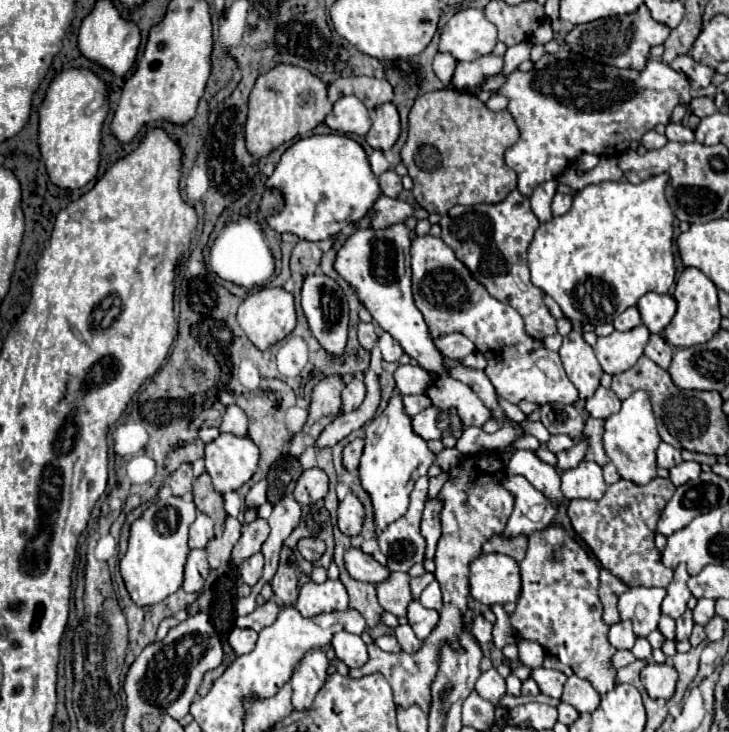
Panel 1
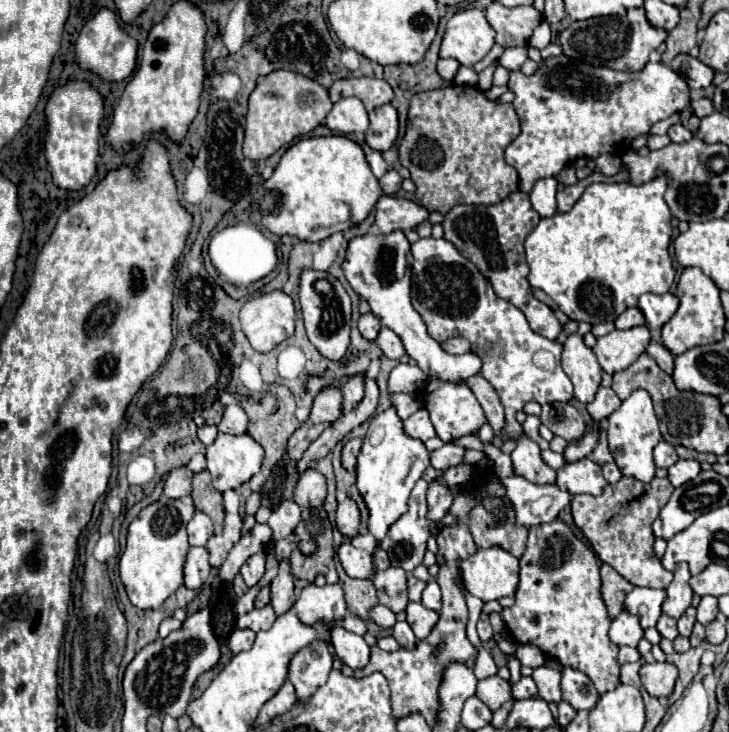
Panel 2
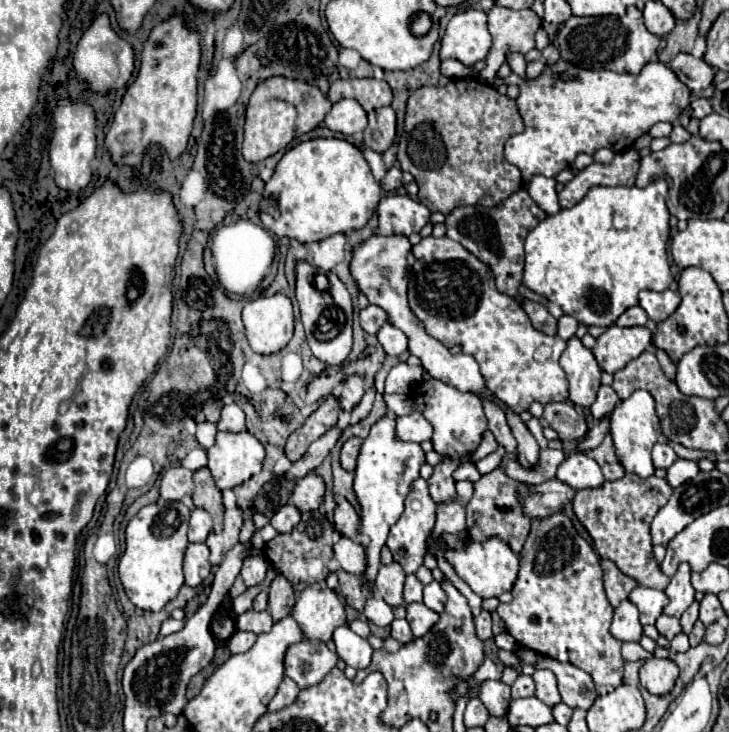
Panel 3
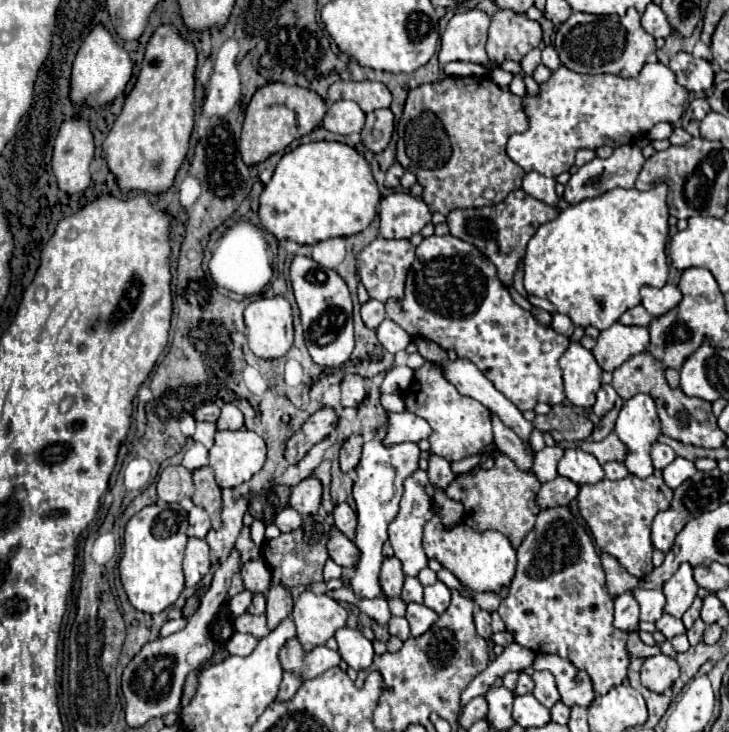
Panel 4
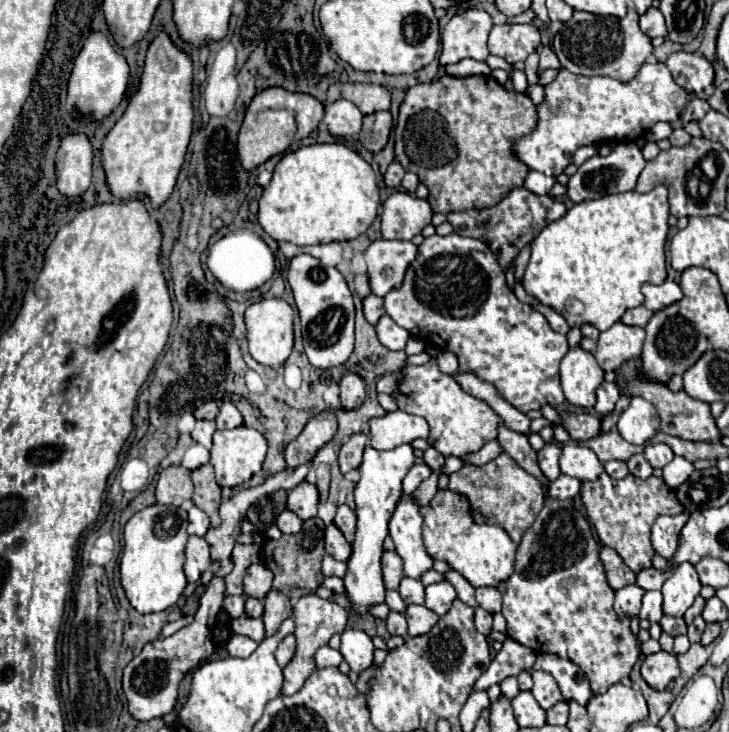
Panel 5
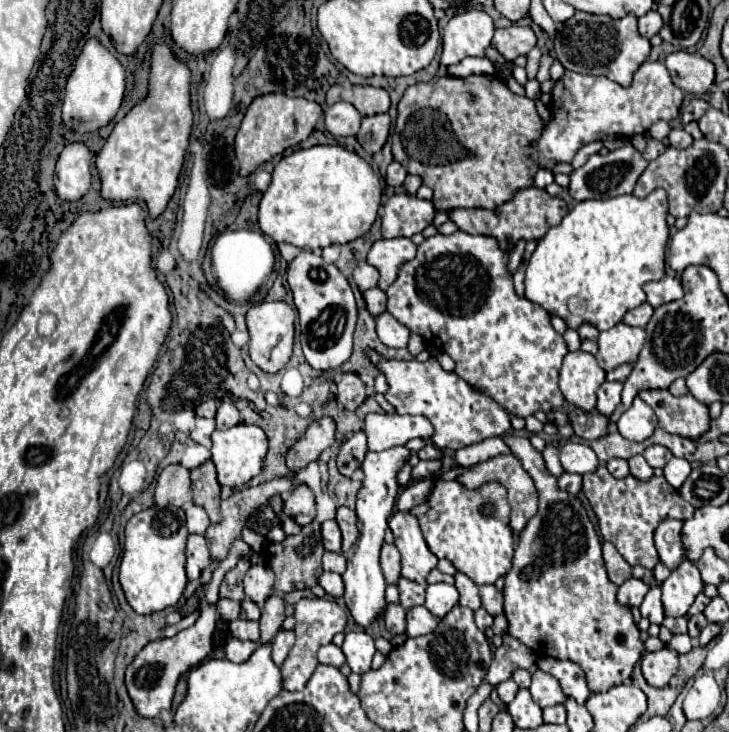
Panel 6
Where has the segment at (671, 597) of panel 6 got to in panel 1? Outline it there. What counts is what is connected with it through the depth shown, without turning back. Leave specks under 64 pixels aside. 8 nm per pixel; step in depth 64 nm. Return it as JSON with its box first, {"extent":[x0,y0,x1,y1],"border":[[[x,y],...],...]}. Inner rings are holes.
{"extent":[662,564,692,620],"border":[[[680,564],[680,566],[676,568],[674,580],[672,580],[670,586],[668,586],[668,594],[666,594],[664,602],[662,602],[662,614],[672,616],[674,620],[684,614],[686,604],[688,604],[688,600],[690,600],[690,596],[692,596],[690,590],[688,590],[688,586],[686,586],[686,580],[688,580],[688,578],[690,578],[690,574],[686,572],[686,566]]]}

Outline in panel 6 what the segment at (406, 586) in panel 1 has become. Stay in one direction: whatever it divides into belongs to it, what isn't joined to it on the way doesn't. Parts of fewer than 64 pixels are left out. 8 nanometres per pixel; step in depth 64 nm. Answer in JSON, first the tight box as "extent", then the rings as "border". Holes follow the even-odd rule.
{"extent":[380,544,400,584],"border":[[[384,544],[382,546],[382,556],[380,556],[382,572],[386,578],[386,584],[398,584],[400,578],[400,552],[396,550],[394,544]]]}

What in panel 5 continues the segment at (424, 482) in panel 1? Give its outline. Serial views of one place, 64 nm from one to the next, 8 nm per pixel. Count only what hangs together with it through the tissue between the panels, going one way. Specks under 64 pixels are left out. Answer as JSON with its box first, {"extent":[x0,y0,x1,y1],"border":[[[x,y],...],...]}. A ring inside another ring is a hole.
{"extent":[390,464,432,578],"border":[[[416,464],[404,478],[404,494],[398,502],[398,508],[390,520],[390,536],[394,540],[394,546],[396,546],[396,554],[402,558],[404,562],[404,576],[410,576],[410,578],[420,578],[422,572],[430,570],[432,568],[432,558],[428,556],[428,552],[424,550],[424,544],[422,544],[422,514],[420,514],[420,506],[418,502],[414,500],[414,492],[416,488],[420,486],[422,480],[426,480],[430,476],[430,468],[426,464]]]}

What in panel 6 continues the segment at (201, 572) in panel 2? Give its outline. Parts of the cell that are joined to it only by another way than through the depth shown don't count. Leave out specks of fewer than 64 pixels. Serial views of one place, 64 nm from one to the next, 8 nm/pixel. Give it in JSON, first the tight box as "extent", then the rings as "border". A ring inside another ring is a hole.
{"extent":[186,534,212,580],"border":[[[192,534],[188,536],[188,546],[186,546],[186,576],[188,580],[196,580],[200,578],[200,572],[210,566],[212,558],[206,546],[206,538],[200,534]]]}

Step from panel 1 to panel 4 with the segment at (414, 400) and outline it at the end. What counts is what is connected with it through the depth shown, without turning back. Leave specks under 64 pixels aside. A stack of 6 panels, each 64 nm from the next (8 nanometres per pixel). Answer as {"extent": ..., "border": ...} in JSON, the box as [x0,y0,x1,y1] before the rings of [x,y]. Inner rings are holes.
{"extent":[382,394,404,412],"border":[[[382,394],[382,406],[388,412],[404,412],[404,398],[402,396],[394,396],[394,394]]]}

